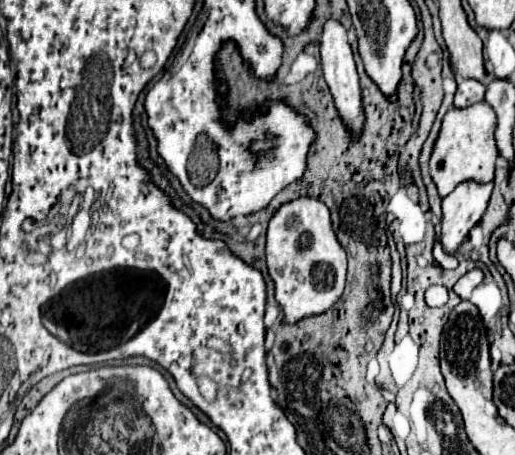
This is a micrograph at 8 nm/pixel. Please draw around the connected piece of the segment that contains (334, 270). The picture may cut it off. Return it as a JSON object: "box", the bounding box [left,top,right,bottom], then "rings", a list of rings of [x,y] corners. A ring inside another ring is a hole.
{"box":[266,197,346,325],"rings":[[[300,197],[296,201],[282,205],[276,211],[276,215],[268,225],[268,235],[266,235],[266,265],[274,281],[276,301],[284,311],[284,323],[294,325],[304,317],[320,315],[340,299],[346,281],[346,253],[336,241],[336,235],[330,225],[328,207],[322,201],[312,197]]]}

